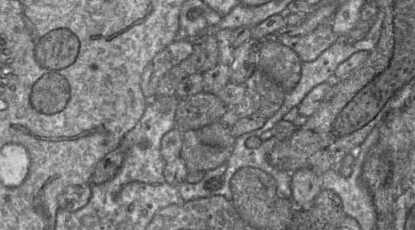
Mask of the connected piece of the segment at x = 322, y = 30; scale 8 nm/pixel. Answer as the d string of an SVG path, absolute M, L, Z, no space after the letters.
M332 20L323 22L314 31L304 36L289 36L285 33L274 36L281 44L294 50L302 62L316 60L340 38L332 29Z

